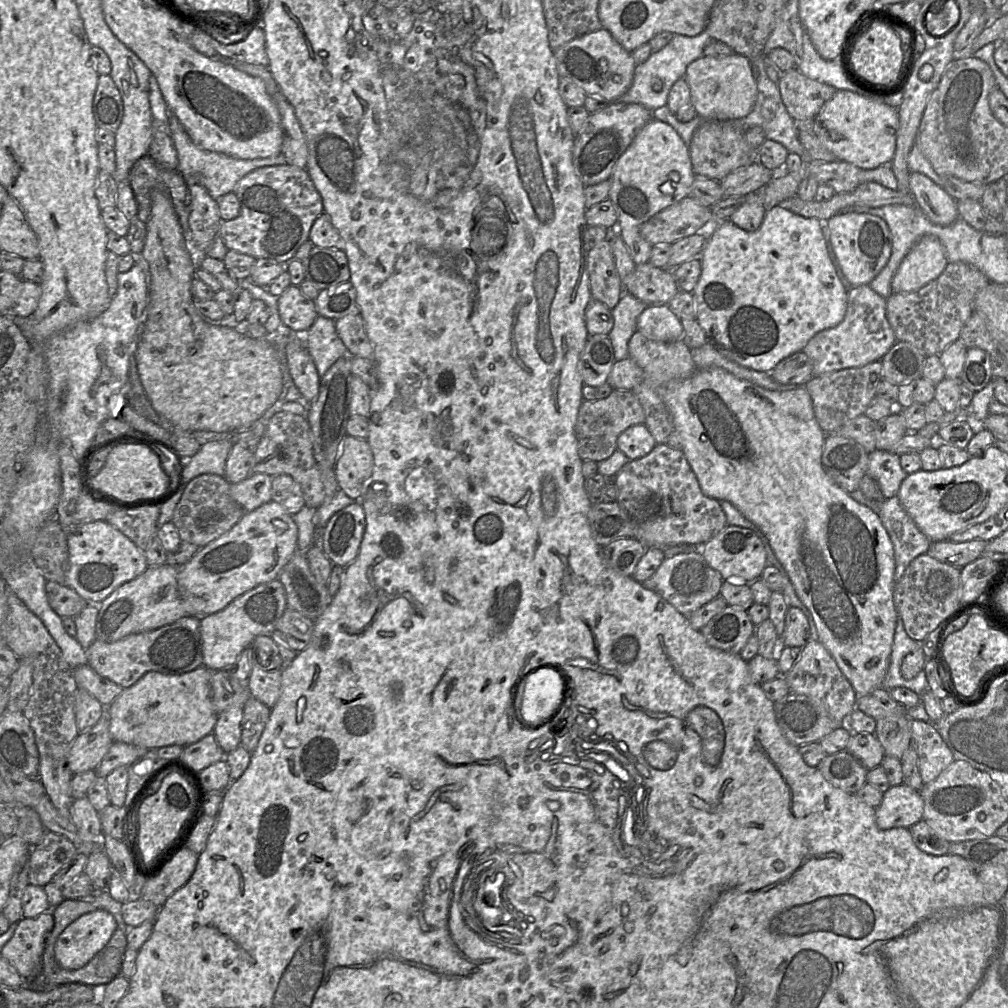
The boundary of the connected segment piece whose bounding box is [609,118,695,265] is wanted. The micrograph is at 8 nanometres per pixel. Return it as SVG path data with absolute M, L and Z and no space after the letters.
M653 118L619 157L610 177L609 199L618 213L618 233L636 265L649 262L653 245L641 235L642 224L690 195L695 173L688 146L669 124Z

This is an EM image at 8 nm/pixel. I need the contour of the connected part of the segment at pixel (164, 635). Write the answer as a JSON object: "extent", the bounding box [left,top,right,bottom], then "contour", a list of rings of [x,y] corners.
{"extent":[85,616,203,688],"contour":[[[185,616],[159,629],[131,634],[115,642],[96,639],[85,651],[87,664],[100,676],[122,688],[135,684],[145,673],[156,671],[167,675],[191,672],[203,665],[201,619]]]}

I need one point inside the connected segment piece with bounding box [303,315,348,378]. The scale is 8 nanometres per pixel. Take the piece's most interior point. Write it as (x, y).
(322, 341)

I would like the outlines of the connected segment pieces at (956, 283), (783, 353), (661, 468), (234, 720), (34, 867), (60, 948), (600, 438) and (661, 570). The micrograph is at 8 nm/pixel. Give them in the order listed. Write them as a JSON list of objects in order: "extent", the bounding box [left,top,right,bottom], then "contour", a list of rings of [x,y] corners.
[{"extent":[886,262,990,357],"contour":[[[948,262],[935,280],[917,291],[893,293],[886,299],[886,317],[897,341],[915,346],[926,357],[939,355],[959,339],[968,319],[974,313],[977,294],[990,280],[974,266],[964,262]]]},{"extent":[692,205,848,373],"contour":[[[776,205],[767,209],[763,222],[756,231],[743,230],[727,219],[710,226],[706,233],[708,233],[706,245],[697,257],[701,262],[702,272],[692,292],[695,299],[695,318],[705,332],[707,342],[724,357],[741,366],[770,373],[780,361],[802,351],[815,334],[837,326],[844,319],[847,310],[848,291],[839,279],[830,259],[819,219],[803,217],[788,210],[785,205]]]},{"extent":[613,443,728,548],"contour":[[[656,443],[646,456],[628,461],[614,476],[613,483],[618,490],[617,503],[636,524],[636,536],[630,538],[637,539],[646,548],[701,547],[728,525],[719,501],[702,493],[684,453],[667,444]]]},{"extent":[213,706,243,754],"contour":[[[233,706],[218,714],[213,734],[225,754],[241,744],[243,707]]]},{"extent":[29,831,78,887],"contour":[[[46,831],[42,841],[31,848],[29,884],[44,887],[77,853],[78,848],[65,836]]]},{"extent":[55,909,117,970],"contour":[[[97,909],[68,925],[55,943],[55,958],[66,970],[87,965],[108,943],[117,928],[113,915]]]},{"extent":[575,389,644,462],"contour":[[[613,389],[609,396],[603,399],[583,400],[575,426],[578,441],[578,453],[584,460],[599,462],[609,458],[617,448],[619,435],[627,428],[644,424],[644,410],[632,391]]]},{"extent":[641,548,722,617],"contour":[[[699,548],[699,550],[665,558],[656,572],[641,584],[661,596],[680,614],[688,617],[692,612],[720,595],[722,582],[720,574],[707,564]]]}]

